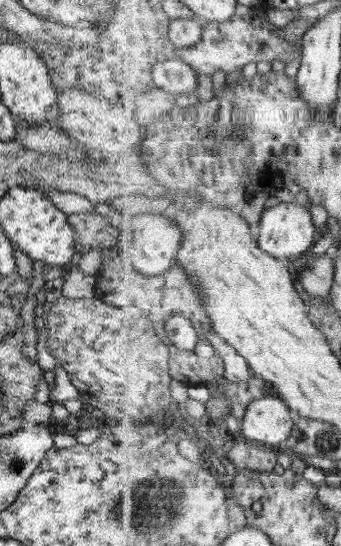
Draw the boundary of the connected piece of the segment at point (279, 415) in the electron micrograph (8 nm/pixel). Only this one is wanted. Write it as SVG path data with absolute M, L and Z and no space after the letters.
M280 396L253 400L246 409L240 433L246 440L280 448L295 427L289 404Z

